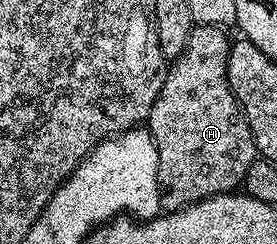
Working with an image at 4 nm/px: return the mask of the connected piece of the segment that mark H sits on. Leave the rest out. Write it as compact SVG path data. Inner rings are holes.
M195 24L193 31L188 35L188 43L184 47L184 51L180 56L173 58L172 64L166 69L166 77L162 81L160 93L156 95L156 103L152 103L152 111L148 118L148 128L152 139L156 143L156 151L158 152L158 194L162 200L163 210L182 209L185 205L191 205L221 193L235 192L245 182L248 167L252 167L252 163L259 156L254 136L248 127L245 115L242 113L242 107L238 104L237 99L234 98L234 92L231 91L228 83L228 55L230 54L232 41L231 38L226 38L226 33L225 28L216 25Z

